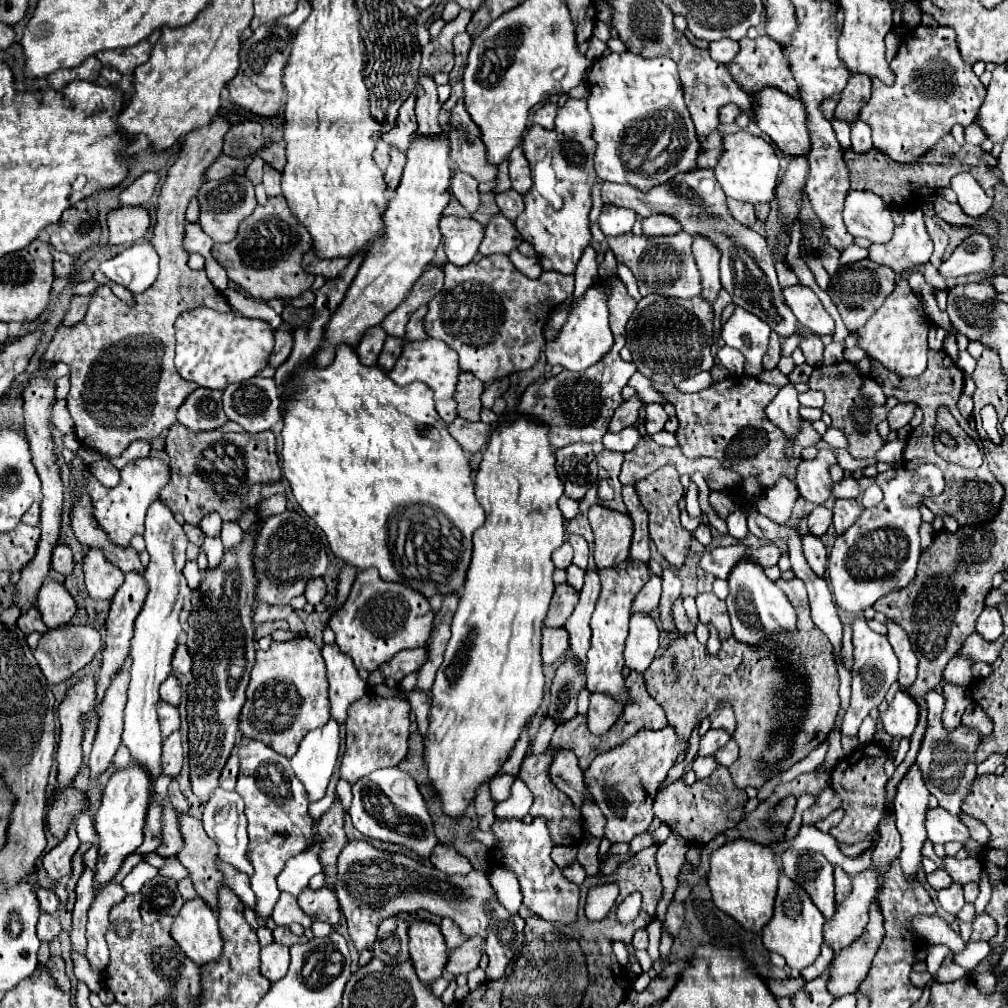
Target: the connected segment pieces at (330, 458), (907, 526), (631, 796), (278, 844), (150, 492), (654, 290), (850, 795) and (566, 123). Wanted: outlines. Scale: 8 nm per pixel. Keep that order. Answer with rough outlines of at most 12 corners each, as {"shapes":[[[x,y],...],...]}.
{"shapes":[[[350,346],[284,392],[336,558],[460,594],[484,524],[432,390]],[[934,464],[880,472],[884,500],[828,558],[854,616],[912,582],[918,504],[944,490]],[[672,726],[598,754],[586,786],[606,838],[648,830],[658,784],[690,748]],[[258,740],[240,754],[256,912],[276,874],[316,842],[290,760]],[[158,458],[126,464],[116,488],[90,478],[94,516],[110,542],[144,532],[168,484]],[[692,236],[608,238],[642,296],[700,296]],[[866,744],[832,770],[844,818],[830,834],[856,844],[878,828],[886,748]],[[586,100],[522,148],[534,184],[514,220],[544,270],[588,246],[594,142]]]}

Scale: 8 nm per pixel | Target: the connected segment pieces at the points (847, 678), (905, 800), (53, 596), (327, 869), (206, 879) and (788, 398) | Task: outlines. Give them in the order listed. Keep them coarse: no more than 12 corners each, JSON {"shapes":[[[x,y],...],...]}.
{"shapes":[[[837,659],[840,709],[835,720],[840,732],[842,717],[850,704],[852,676]],[[916,764],[894,796],[902,834],[900,864],[908,876],[920,868],[926,840],[928,796]],[[60,582],[38,592],[38,610],[52,630],[72,620],[76,602]],[[336,796],[316,820],[324,886],[336,886],[336,862],[348,844],[346,810]],[[178,814],[186,866],[198,896],[216,910],[222,874],[216,842],[198,818]],[[794,384],[780,388],[766,406],[768,420],[786,436],[792,456],[794,438],[804,422]]]}

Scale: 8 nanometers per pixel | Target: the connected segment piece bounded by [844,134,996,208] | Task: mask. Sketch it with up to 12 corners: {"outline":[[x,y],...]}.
{"outline":[[946,134],[918,162],[874,148],[844,152],[850,188],[888,206],[916,204],[920,186],[948,188],[960,172],[986,184],[996,158]]}

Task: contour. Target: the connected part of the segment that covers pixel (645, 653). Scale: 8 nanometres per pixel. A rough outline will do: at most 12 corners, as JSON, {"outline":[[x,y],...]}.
{"outline":[[648,612],[630,618],[624,660],[644,672],[656,658],[660,630]]}

